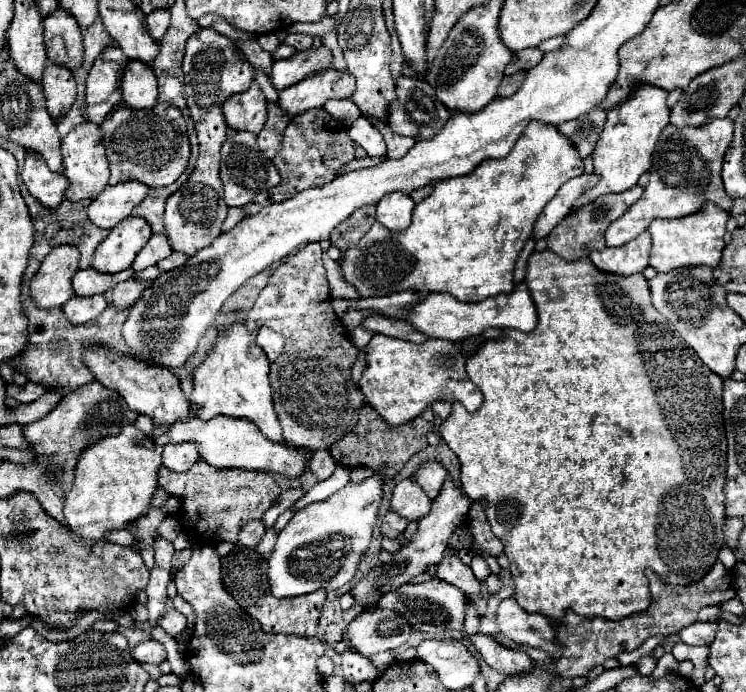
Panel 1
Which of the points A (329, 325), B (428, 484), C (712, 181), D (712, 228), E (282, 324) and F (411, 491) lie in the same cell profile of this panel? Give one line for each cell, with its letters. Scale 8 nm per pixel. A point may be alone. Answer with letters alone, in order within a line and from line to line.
A E
B
C
D
F

